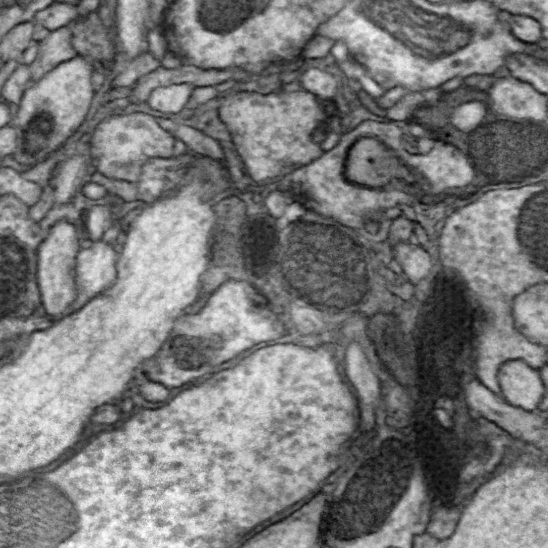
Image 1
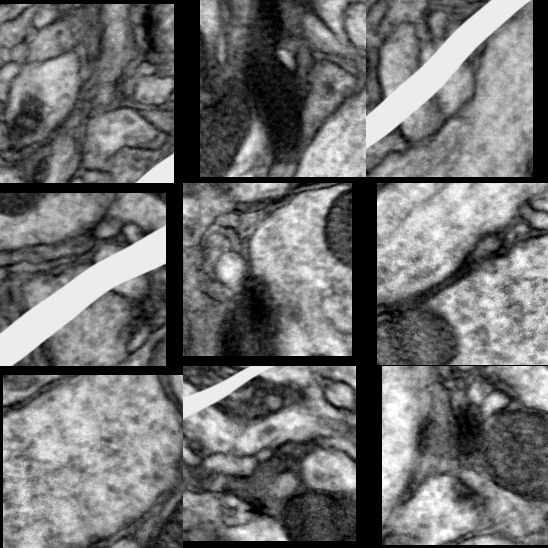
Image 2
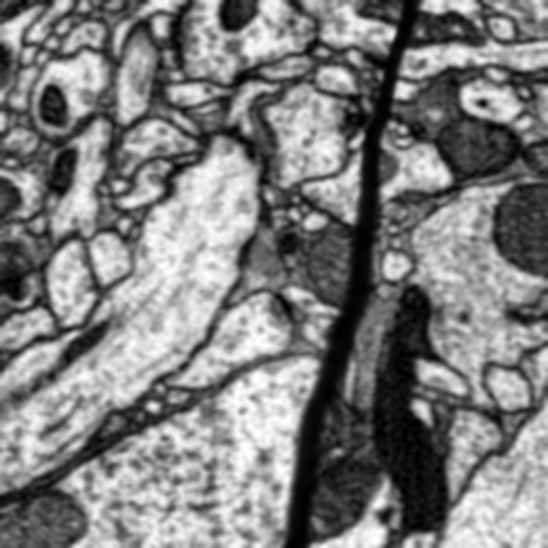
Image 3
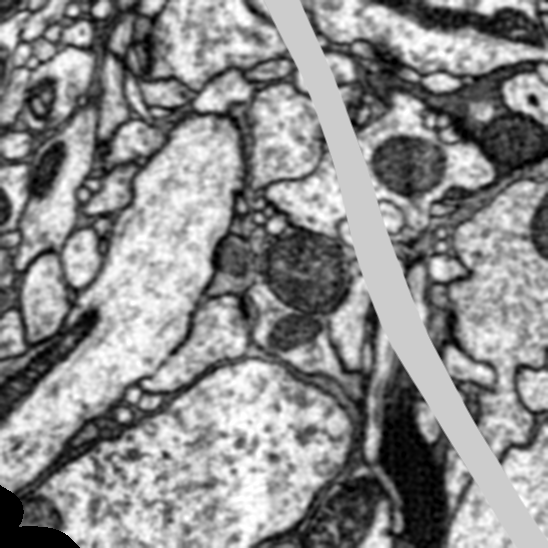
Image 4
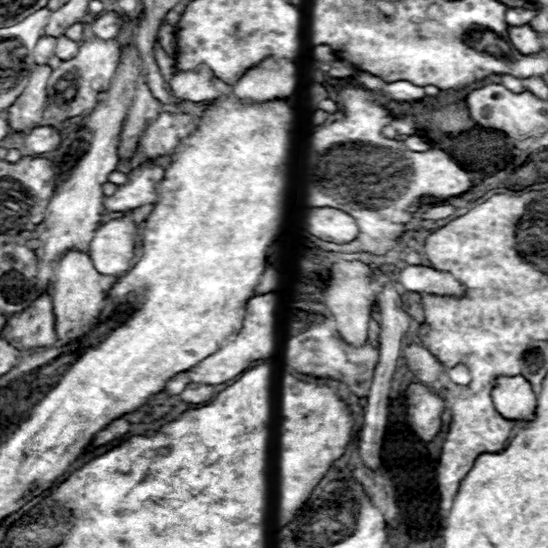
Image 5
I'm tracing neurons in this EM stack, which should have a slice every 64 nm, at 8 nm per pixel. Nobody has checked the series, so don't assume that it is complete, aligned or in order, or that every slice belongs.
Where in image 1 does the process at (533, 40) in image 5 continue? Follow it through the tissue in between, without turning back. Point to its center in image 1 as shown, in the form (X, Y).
(526, 28)

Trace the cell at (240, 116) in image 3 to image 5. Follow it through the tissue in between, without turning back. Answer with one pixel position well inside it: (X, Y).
(273, 78)

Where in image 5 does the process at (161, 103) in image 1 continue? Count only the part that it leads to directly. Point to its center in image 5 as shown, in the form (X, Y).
(200, 84)

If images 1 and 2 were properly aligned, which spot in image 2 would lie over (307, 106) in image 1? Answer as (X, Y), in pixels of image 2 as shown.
(114, 309)

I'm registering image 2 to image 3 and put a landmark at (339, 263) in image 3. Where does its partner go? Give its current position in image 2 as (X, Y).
(515, 446)

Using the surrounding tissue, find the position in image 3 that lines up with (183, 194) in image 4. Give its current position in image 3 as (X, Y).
(213, 196)

